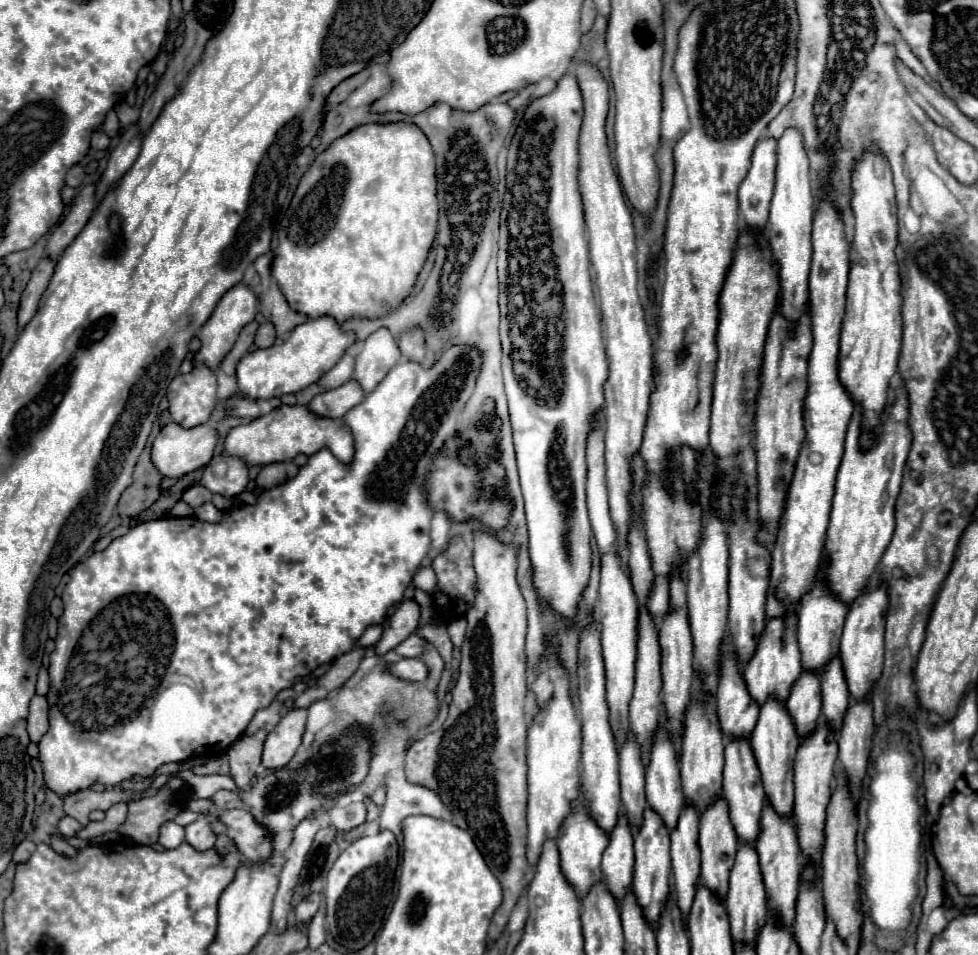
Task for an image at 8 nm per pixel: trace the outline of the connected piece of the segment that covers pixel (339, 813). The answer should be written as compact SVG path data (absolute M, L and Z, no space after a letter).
M355 802L345 808L331 808L329 810L329 824L339 832L351 832L353 828L361 826L365 822L365 804Z

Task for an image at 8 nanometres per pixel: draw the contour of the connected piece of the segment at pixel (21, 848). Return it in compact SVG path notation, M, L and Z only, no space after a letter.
M25 838L17 848L15 848L15 854L13 854L13 862L25 862L31 854L33 854L33 850L35 850L35 842L33 840L29 840L29 838Z

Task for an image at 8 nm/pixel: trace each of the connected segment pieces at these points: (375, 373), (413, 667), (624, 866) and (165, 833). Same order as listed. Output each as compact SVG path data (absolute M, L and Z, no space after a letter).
M379 328L363 342L359 354L355 356L353 380L363 386L365 394L371 394L371 390L375 390L375 386L399 360L401 354L395 338L389 334L389 330Z
M403 658L395 664L391 664L391 672L399 678L411 680L411 682L425 682L429 676L429 668L419 658Z
M621 810L615 828L609 832L609 846L601 860L603 878L611 894L621 900L633 880L633 832L627 814Z
M165 822L161 826L161 834L159 834L159 844L167 850L177 848L181 842L185 840L185 828L175 824L175 822Z

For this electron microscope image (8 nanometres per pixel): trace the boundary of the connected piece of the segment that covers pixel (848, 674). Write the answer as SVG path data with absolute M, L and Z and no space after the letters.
M875 582L875 588L867 588L849 606L839 654L843 660L843 670L851 698L863 698L873 688L873 682L881 676L885 616L887 616L887 586L883 586L883 582Z

